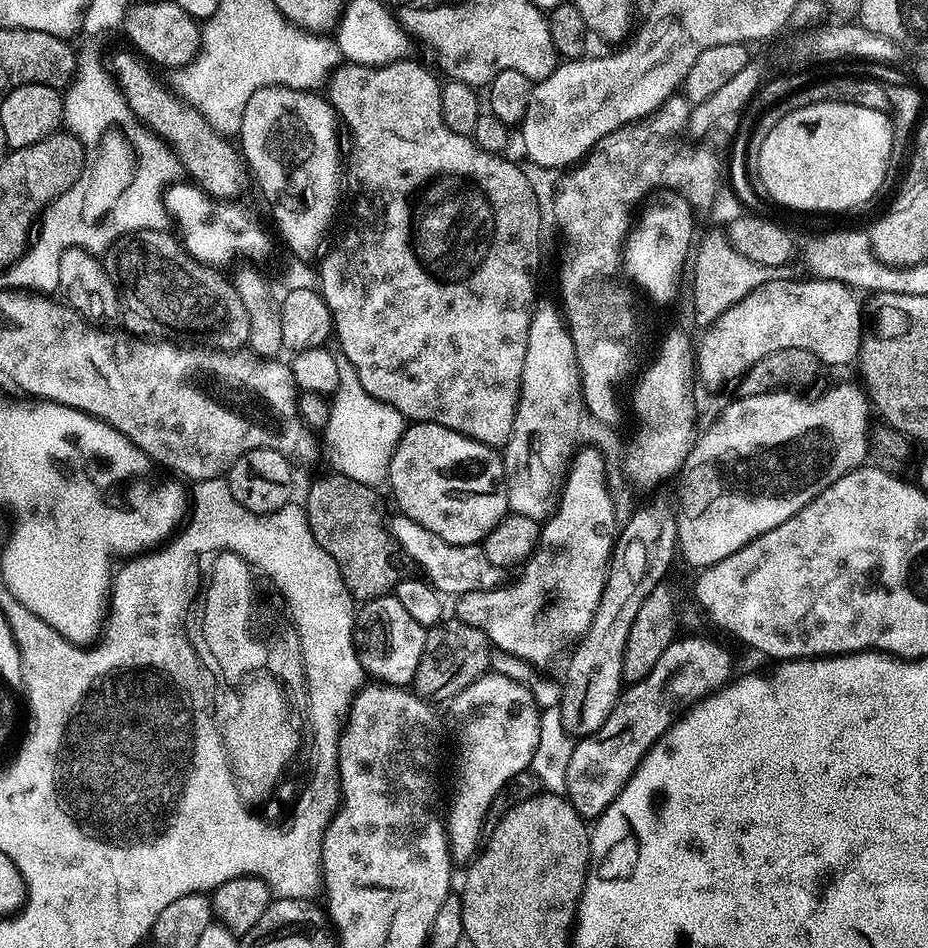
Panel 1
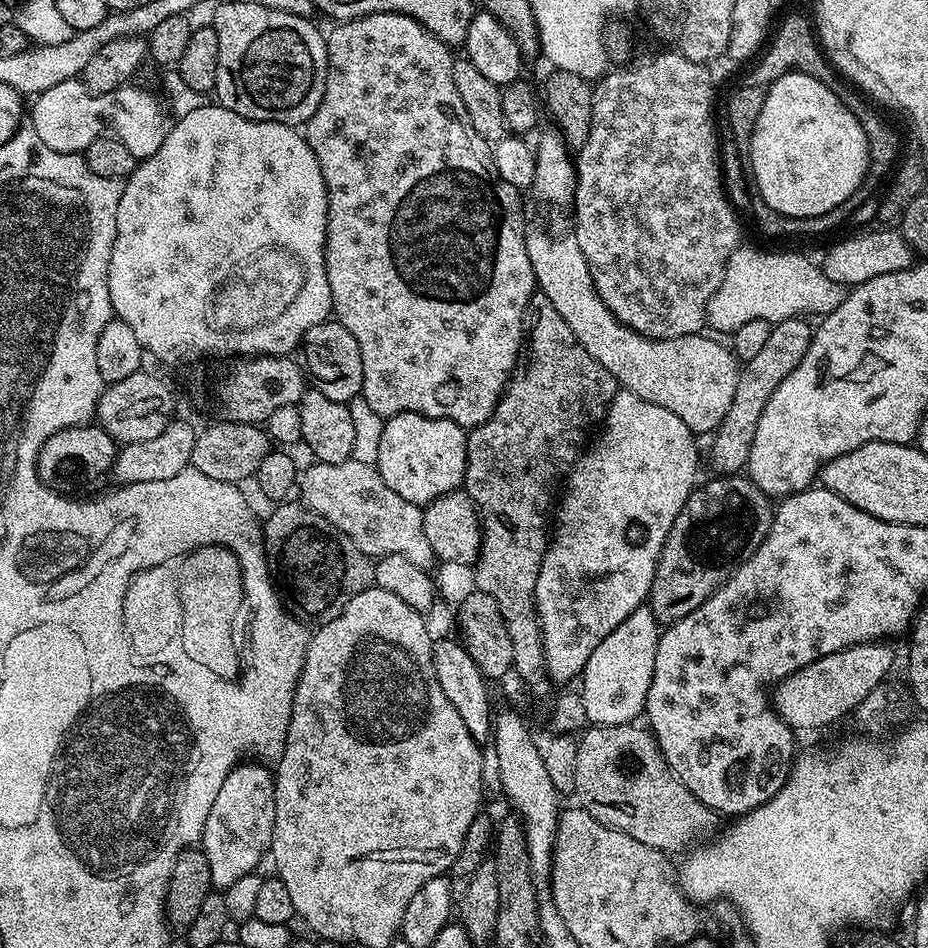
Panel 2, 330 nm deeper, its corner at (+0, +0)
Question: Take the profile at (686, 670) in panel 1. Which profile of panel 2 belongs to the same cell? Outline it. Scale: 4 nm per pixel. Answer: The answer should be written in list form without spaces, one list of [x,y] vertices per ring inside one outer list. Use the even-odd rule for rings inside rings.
[[[873,642],[870,644],[859,644],[850,646],[841,652],[826,654],[790,674],[785,680],[775,685],[770,692],[770,703],[782,720],[793,728],[797,733],[816,732],[819,728],[828,728],[831,724],[839,722],[843,716],[851,717],[859,708],[874,689],[881,687],[885,682],[884,679],[892,672],[892,663],[895,662],[896,656],[892,653],[892,648],[888,642]]]

